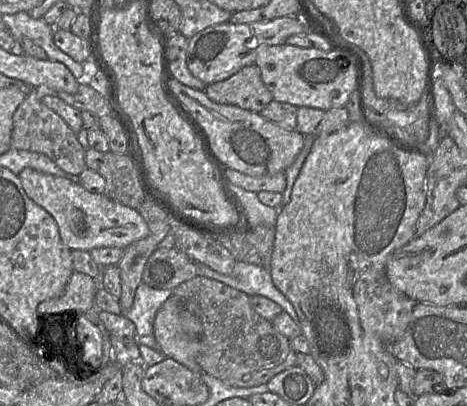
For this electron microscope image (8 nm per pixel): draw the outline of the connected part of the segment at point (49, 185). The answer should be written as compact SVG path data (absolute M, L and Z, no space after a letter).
M24 168L18 178L28 197L55 219L63 243L71 250L90 251L96 247L125 249L149 234L148 225L138 210L112 200L105 193L91 193L70 179L32 168Z

